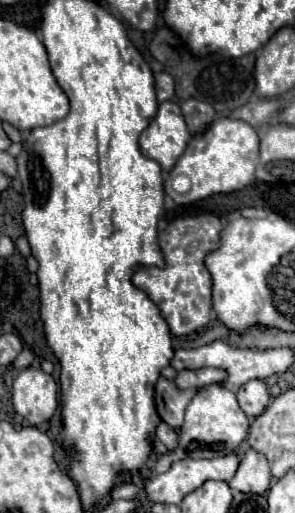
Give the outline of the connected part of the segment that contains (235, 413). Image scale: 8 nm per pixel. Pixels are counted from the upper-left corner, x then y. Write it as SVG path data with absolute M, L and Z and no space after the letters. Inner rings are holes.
M211 385L203 391L199 391L193 397L193 401L189 403L187 413L185 413L183 431L179 437L179 445L173 453L161 455L157 459L155 471L165 473L173 461L187 459L187 457L189 459L213 459L213 457L231 455L245 441L247 435L249 435L249 419L245 413L241 413L241 407L239 407L235 395L229 389L225 389L223 385Z

